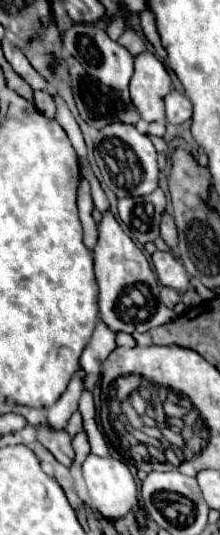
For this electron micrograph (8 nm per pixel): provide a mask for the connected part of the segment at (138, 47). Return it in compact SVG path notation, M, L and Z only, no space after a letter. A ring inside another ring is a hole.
M127 30L119 40L117 40L119 44L123 44L133 56L137 56L137 54L141 54L145 48L147 48L147 44L145 44L145 40L135 32L135 30Z

